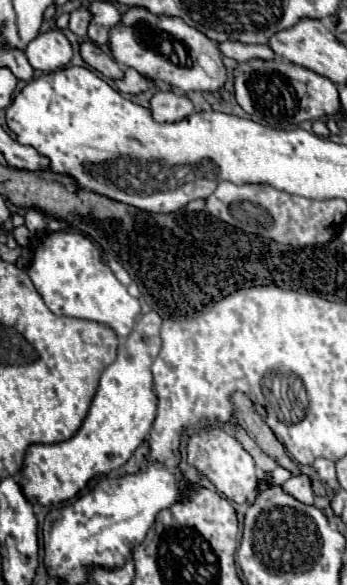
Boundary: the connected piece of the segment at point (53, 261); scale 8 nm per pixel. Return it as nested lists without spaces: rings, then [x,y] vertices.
[[[53,231],[41,237],[35,243],[35,257],[29,267],[29,277],[45,305],[55,315],[107,325],[117,337],[127,337],[141,313],[139,301],[127,293],[127,287],[113,275],[109,265],[101,261],[99,249],[81,233]]]

